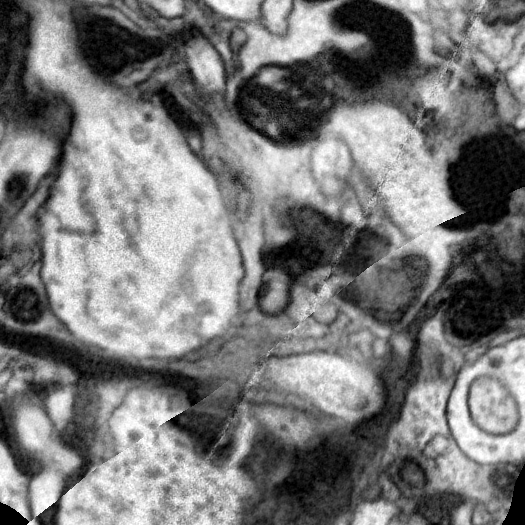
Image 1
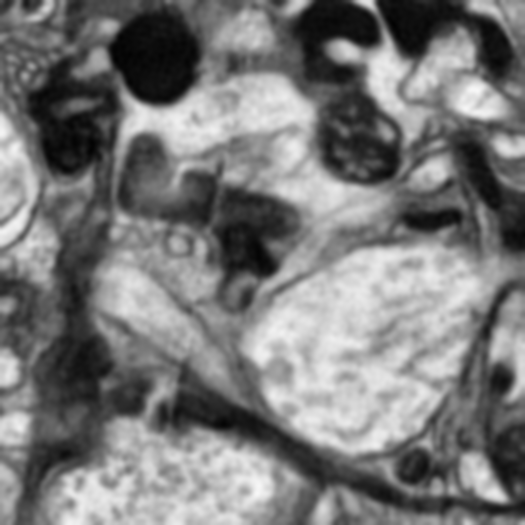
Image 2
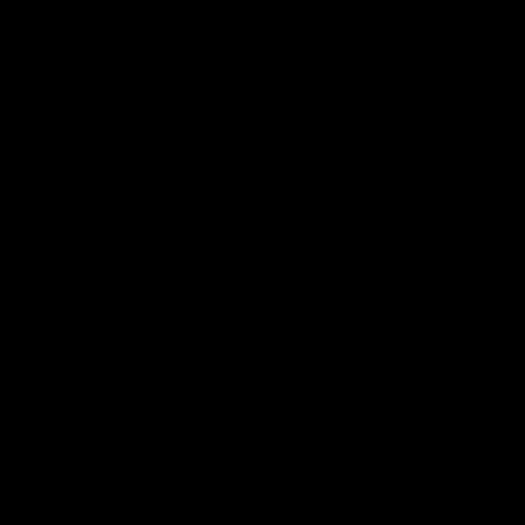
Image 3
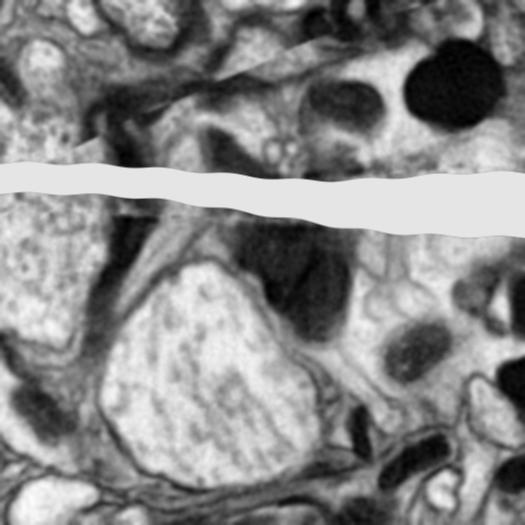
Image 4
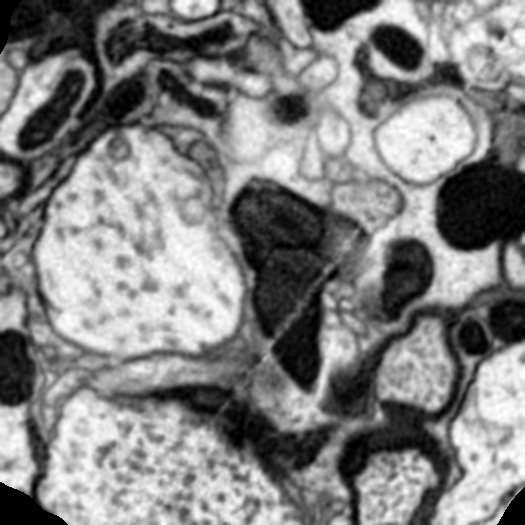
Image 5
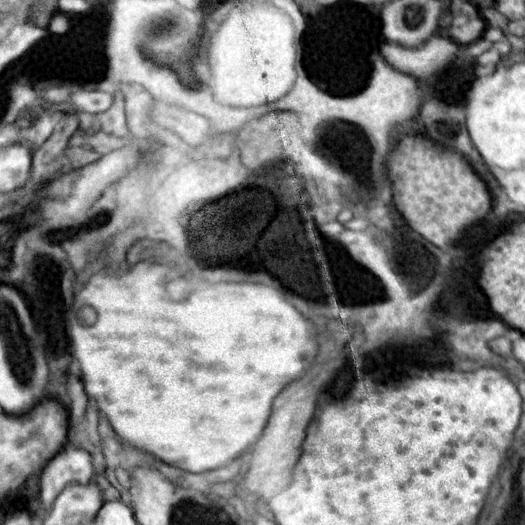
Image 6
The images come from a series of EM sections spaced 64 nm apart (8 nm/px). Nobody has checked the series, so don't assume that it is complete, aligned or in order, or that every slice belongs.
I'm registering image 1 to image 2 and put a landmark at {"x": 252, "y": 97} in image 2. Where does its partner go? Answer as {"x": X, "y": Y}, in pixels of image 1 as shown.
{"x": 392, "y": 139}

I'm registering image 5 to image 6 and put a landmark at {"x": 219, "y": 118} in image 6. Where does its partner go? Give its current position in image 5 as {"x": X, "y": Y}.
{"x": 356, "y": 146}

